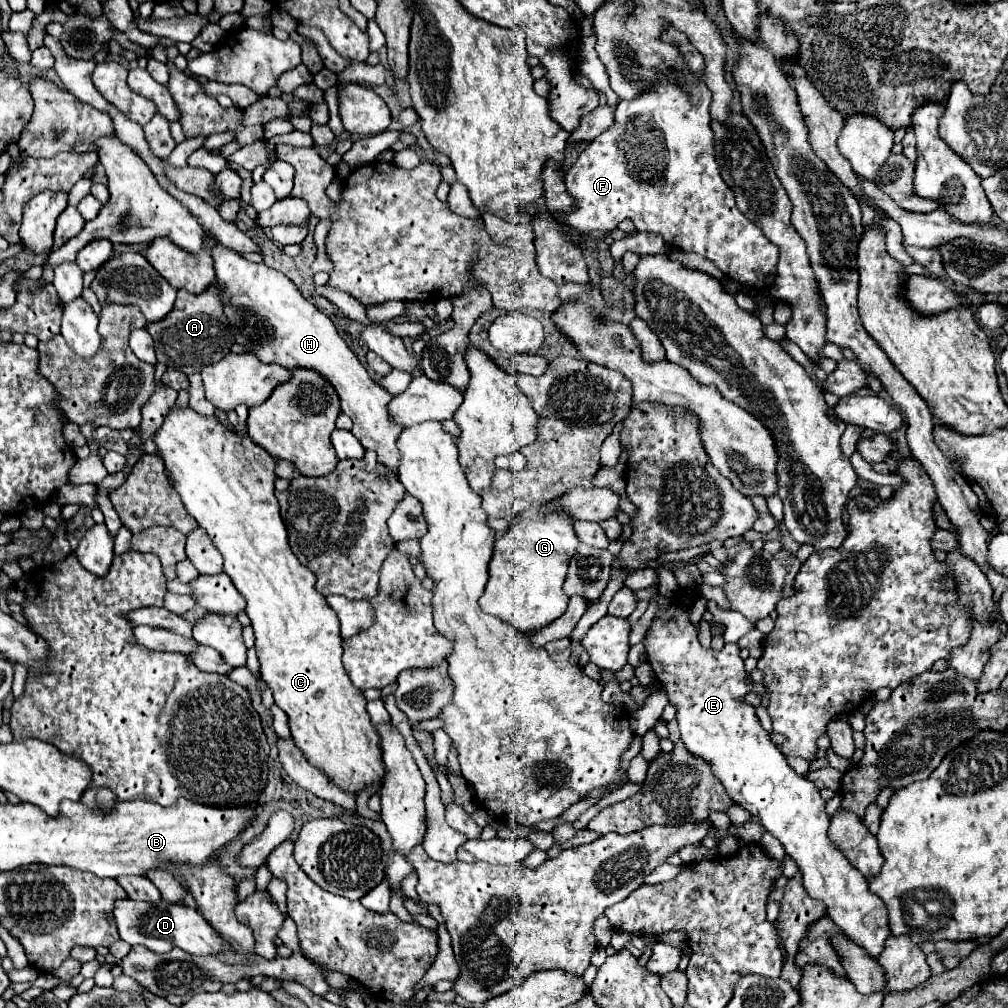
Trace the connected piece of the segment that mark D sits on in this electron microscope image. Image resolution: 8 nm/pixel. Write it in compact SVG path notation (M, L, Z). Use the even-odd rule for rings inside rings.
M119 899L119 903L115 903L113 917L123 941L129 945L143 945L155 953L167 953L173 947L179 947L191 955L211 955L227 947L227 943L215 935L213 927L197 913L197 909L183 903L169 903L161 899L157 905L151 905L147 901Z

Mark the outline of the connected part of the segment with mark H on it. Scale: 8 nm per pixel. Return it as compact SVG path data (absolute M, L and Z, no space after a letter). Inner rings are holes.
M215 241L211 247L215 259L215 275L219 295L229 319L235 343L249 347L249 351L267 363L277 363L287 369L311 367L331 381L341 397L341 411L351 417L351 433L365 449L373 449L377 459L391 469L397 469L399 449L395 441L401 427L391 427L387 419L387 403L391 393L377 385L367 369L359 363L355 353L339 337L333 321L309 303L295 283L283 273L267 267L265 263L251 263L241 253Z

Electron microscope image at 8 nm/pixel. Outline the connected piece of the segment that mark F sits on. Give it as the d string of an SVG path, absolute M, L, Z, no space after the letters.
M667 71L663 77L659 77L659 81L651 87L651 91L639 95L635 101L621 101L615 109L615 123L607 129L607 133L601 133L597 139L593 139L585 151L579 155L579 159L575 161L575 165L571 167L571 171L565 175L565 181L567 181L567 191L575 203L575 207L567 213L551 213L555 219L559 219L561 223L565 223L567 227L575 227L579 233L589 233L589 231L609 231L609 229L615 229L623 219L631 219L637 227L637 231L651 231L651 233L659 233L665 243L669 247L677 247L685 253L697 253L709 261L715 263L717 269L721 269L729 279L735 279L743 285L753 285L753 287L761 287L761 289L767 289L775 283L775 277L777 277L777 263L779 263L779 247L773 245L765 235L763 231L751 223L735 205L735 195L733 191L729 189L729 185L723 181L721 177L721 171L719 171L719 163L715 159L715 135L713 135L713 129L711 129L711 115L709 115L709 105L711 105L711 93L705 91L707 87L703 87L703 83L691 75L681 75L681 73L673 73L673 71Z

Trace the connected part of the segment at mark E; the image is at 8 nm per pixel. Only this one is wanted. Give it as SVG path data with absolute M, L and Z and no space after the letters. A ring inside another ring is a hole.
M691 593L675 597L665 605L665 611L651 621L643 637L647 661L653 669L657 667L657 681L665 685L667 699L677 709L685 747L707 759L731 799L751 815L757 815L761 825L783 843L785 853L797 861L803 873L805 889L813 899L827 905L827 915L843 929L847 939L877 957L883 951L885 939L891 935L885 903L869 891L867 879L829 841L829 817L819 789L787 765L783 753L771 743L771 735L761 727L755 707L745 703L753 679L739 655L741 647L727 643L721 651L705 649L699 643L697 625L689 619L693 603L695 597L691 597Z

